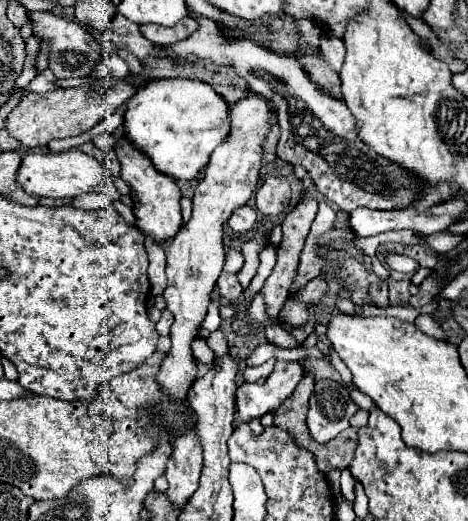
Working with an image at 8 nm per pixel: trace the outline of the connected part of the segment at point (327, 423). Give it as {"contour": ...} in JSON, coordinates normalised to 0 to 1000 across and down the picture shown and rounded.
{"contour":[[[679,731],[662,762],[658,823],[679,850],[714,843],[722,831],[748,820],[748,800],[769,781],[752,770],[748,747],[726,731]]]}

